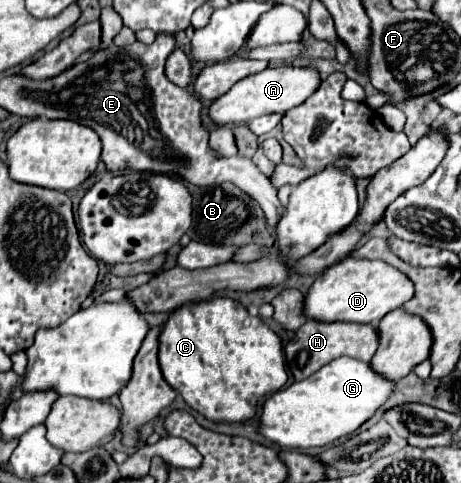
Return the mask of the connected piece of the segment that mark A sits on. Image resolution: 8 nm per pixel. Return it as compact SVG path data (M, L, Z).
M268 66L266 70L248 76L246 80L240 80L238 84L234 84L234 88L230 92L226 92L224 96L220 96L212 106L210 106L210 118L216 124L242 124L242 122L250 122L258 116L264 114L284 114L290 108L302 104L310 94L314 94L320 86L320 74L316 68L312 66L304 66L304 68L296 68L296 66Z

